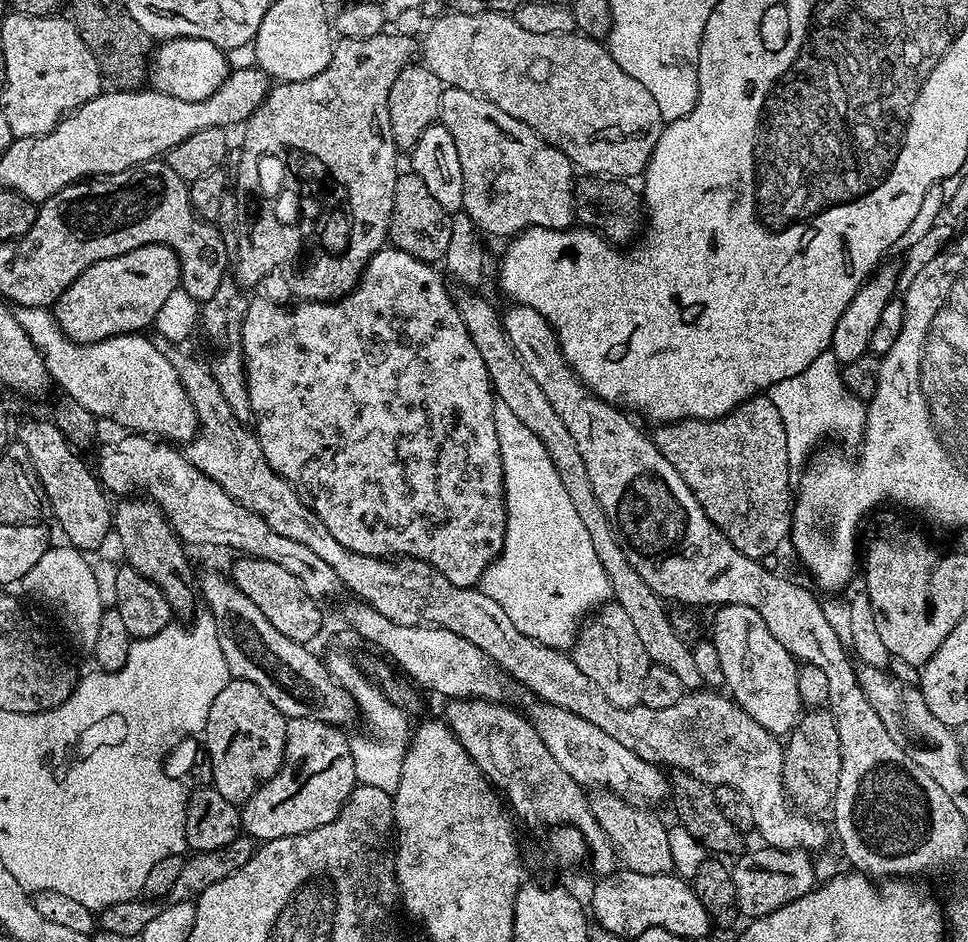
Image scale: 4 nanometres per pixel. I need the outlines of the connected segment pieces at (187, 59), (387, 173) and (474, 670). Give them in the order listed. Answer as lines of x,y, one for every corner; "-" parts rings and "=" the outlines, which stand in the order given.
178,38
163,41
159,47
150,60
151,87
157,92
168,92
174,98
182,98
186,102
202,102
210,98
210,94
214,94
228,77
230,67
225,49
214,46
214,42
=
385,30
374,34
374,38
343,38
335,41
332,60
321,73
305,81
277,83
264,97
264,101
254,110
246,122
244,132
244,149
240,152
240,165
234,172
234,192
243,201
243,232
238,238
237,250
234,253
234,276
241,285
256,284
264,280
275,268
289,268
292,271
292,292
300,302
310,300
338,300
351,292
364,273
364,267
374,258
374,254
389,243
388,227
392,222
394,210
394,186
398,175
396,155
398,149
392,137
390,126
390,86
402,69
413,63
418,56
418,40
412,36
399,36
396,32
=
352,603
356,604
348,604
344,608
344,616
348,619
349,626
362,639
369,640
374,647
388,652
387,659
397,669
400,667
405,672
401,673
413,685
421,689
433,688
438,695
448,700
482,699
500,702
505,699
504,684
499,680
501,677
494,671
488,656
478,650
478,646
466,642
458,634
445,628
433,628
427,624
402,626
395,624
390,618
386,618
386,614
380,614
368,604

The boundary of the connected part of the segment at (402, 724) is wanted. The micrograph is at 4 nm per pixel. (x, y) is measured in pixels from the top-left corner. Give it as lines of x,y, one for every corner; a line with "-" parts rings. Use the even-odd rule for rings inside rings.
334,650
325,657
325,664
333,679
338,681
345,692
354,701
355,707
364,714
369,723
369,734
351,739
354,772
357,783
375,786
378,790
394,794
401,782
403,751
410,739
407,713
390,702
375,681
361,672
353,658
344,650

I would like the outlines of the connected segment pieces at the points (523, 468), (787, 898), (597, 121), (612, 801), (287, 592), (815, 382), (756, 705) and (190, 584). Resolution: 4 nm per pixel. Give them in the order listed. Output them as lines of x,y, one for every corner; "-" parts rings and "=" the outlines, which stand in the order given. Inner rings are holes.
496,400
494,406
494,430
498,434
498,450
502,458
504,505
508,517
506,518
506,534
504,535
504,545
500,551
500,556
497,560
492,561
491,566
484,571
484,576
480,579
478,587
490,598
494,598
494,602
498,602
498,606
502,606
502,610
506,610
510,622
514,622
514,626
518,626
518,630
522,630
522,634
526,634
526,638
534,638
538,642
542,642
542,646
550,646
561,650
571,649
573,644
576,643
578,625
581,621
593,610
599,609
601,605
605,605
612,600
610,578
606,578
606,570
602,570
602,562
598,562
598,554
594,554
594,545
590,542
590,534
587,532
586,526
582,526
582,522
578,519
578,513
574,511
574,505
570,502
566,489
562,486
562,478
558,478
558,470
554,470
554,462
550,458
546,446
542,446
539,438
506,407
506,402
501,400
=
765,847
763,851
745,851
735,861
737,864
731,865
736,902
742,906
743,915
745,912
748,918
770,915
774,910
811,892
817,883
816,868
812,865
812,860
808,857
811,855
807,851
770,847
=
456,10
453,13
453,16
437,15
431,21
430,24
433,24
429,26
424,40
422,36
422,63
425,68
438,74
438,78
444,85
450,88
470,90
486,97
490,102
494,102
494,106
506,110
506,114
510,114
510,118
518,118
518,122
530,126
530,130
538,133
547,144
553,144
558,150
562,150
562,154
566,154
577,169
585,168
588,171
585,173
591,174
593,177
632,178
628,176
639,177
643,173
650,162
650,154
654,150
654,146
658,146
658,138
662,134
666,122
662,118
662,114
658,114
658,102
654,102
650,90
646,90
646,86
642,86
642,82
638,82
638,78
634,78
629,72
622,70
622,66
618,66
618,62
614,62
611,52
603,43
576,32
567,32
561,36
558,34
530,34
530,30
522,30
522,26
518,26
511,15
502,12
=
607,790
597,791
591,797
590,803
598,826
602,826
606,838
610,838
617,861
627,871
647,876
667,876
673,871
672,840
668,837
663,822
652,813
655,811
632,804
=
243,554
235,557
232,564
230,579
262,610
276,630
286,634
288,638
302,645
307,645
308,640
312,640
320,632
320,627
324,624
324,616
320,613
321,605
310,594
306,594
306,586
294,578
283,566
278,566
274,562
266,562
257,556
245,556
=
829,350
818,354
818,358
814,358
806,370
802,370
802,374
794,374
794,378
786,378
768,389
766,395
778,409
782,426
786,426
789,469
803,469
817,447
815,444
831,432
841,432
848,440
859,441
863,437
866,404
847,389
841,369
840,361
=
722,604
715,609
710,641
718,652
725,674
725,685
731,699
762,730
777,738
787,737
802,715
802,701
798,690
798,662
770,634
770,626
750,606
-
732,691
732,692
731,692
=
132,494
124,499
128,498
129,500
122,501
120,505
117,503
114,508
114,536
120,539
120,548
124,551
125,558
128,559
125,560
127,567
138,570
138,574
150,578
157,584
166,594
166,602
170,602
172,611
177,617
188,615
191,617
198,608
196,605
196,600
198,604
198,576
192,573
192,564
188,561
187,554
184,553
185,545
155,501
140,494

